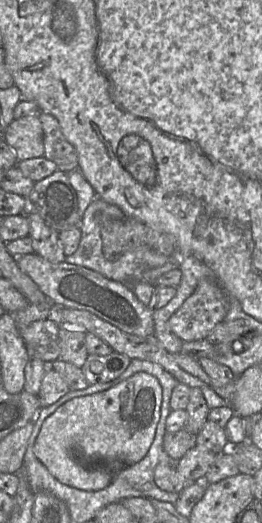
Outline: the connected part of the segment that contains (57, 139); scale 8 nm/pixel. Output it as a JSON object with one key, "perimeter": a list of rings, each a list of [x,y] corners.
{"perimeter":[[[40,112],[39,118],[44,131],[44,157],[54,162],[57,170],[78,170],[78,153],[65,138],[58,120],[46,112]]]}

